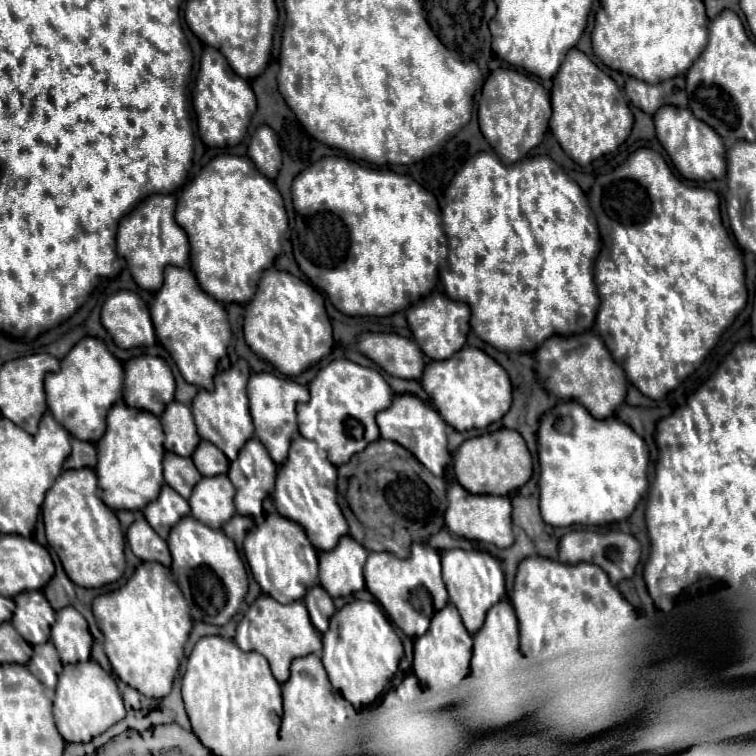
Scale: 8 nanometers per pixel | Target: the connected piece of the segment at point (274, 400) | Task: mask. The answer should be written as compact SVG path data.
M253 373L249 379L249 385L247 385L247 395L249 411L253 417L253 425L255 425L255 437L267 447L273 461L277 465L281 465L287 457L291 437L297 431L295 405L299 401L309 401L309 389L291 379L277 377L273 373Z

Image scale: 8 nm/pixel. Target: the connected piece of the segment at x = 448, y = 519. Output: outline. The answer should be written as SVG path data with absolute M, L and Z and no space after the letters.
M453 483L447 491L449 507L445 511L445 525L447 529L469 541L485 541L493 543L499 549L513 545L513 531L511 531L511 501L509 497L495 497L495 495L471 495L459 483Z

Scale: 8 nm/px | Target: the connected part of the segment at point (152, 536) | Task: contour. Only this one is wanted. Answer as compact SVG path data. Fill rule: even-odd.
M139 515L133 521L133 525L127 529L127 543L139 559L157 561L165 567L171 565L171 557L169 557L165 539L157 537L157 533L153 533L153 529L149 529L149 523L145 521L145 517Z

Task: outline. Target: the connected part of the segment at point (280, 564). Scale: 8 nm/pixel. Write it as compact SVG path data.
M271 513L265 521L247 533L243 551L255 581L261 585L263 593L271 595L279 603L293 603L305 597L305 593L317 585L317 551L311 547L303 527L295 521Z

